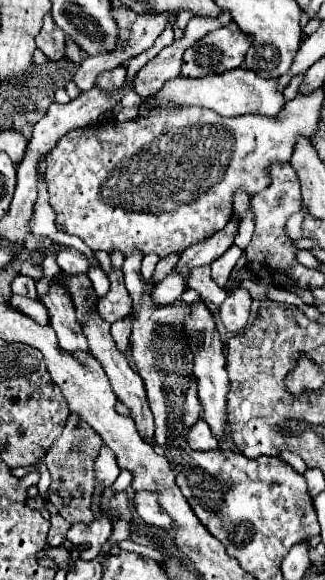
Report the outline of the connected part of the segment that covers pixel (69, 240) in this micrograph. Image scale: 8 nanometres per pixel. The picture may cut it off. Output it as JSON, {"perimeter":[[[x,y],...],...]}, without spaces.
{"perimeter":[[[37,168],[38,173],[38,195],[36,203],[34,203],[34,215],[32,215],[32,235],[38,235],[38,237],[50,237],[52,241],[56,243],[62,243],[62,245],[68,245],[68,247],[76,247],[80,249],[84,255],[88,257],[94,257],[92,255],[92,249],[78,237],[72,237],[68,235],[66,231],[60,231],[56,225],[54,225],[54,209],[50,207],[48,203],[48,191],[46,191],[46,183],[44,183],[43,173]]]}

